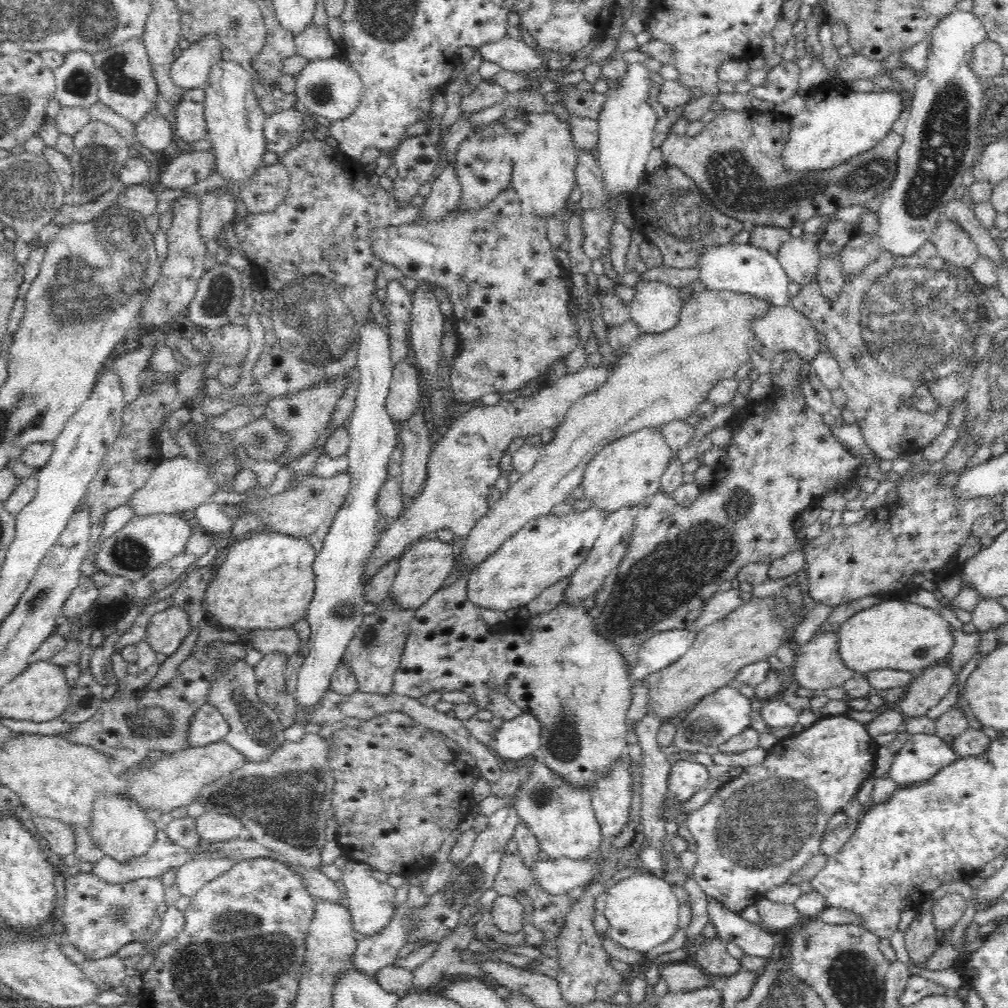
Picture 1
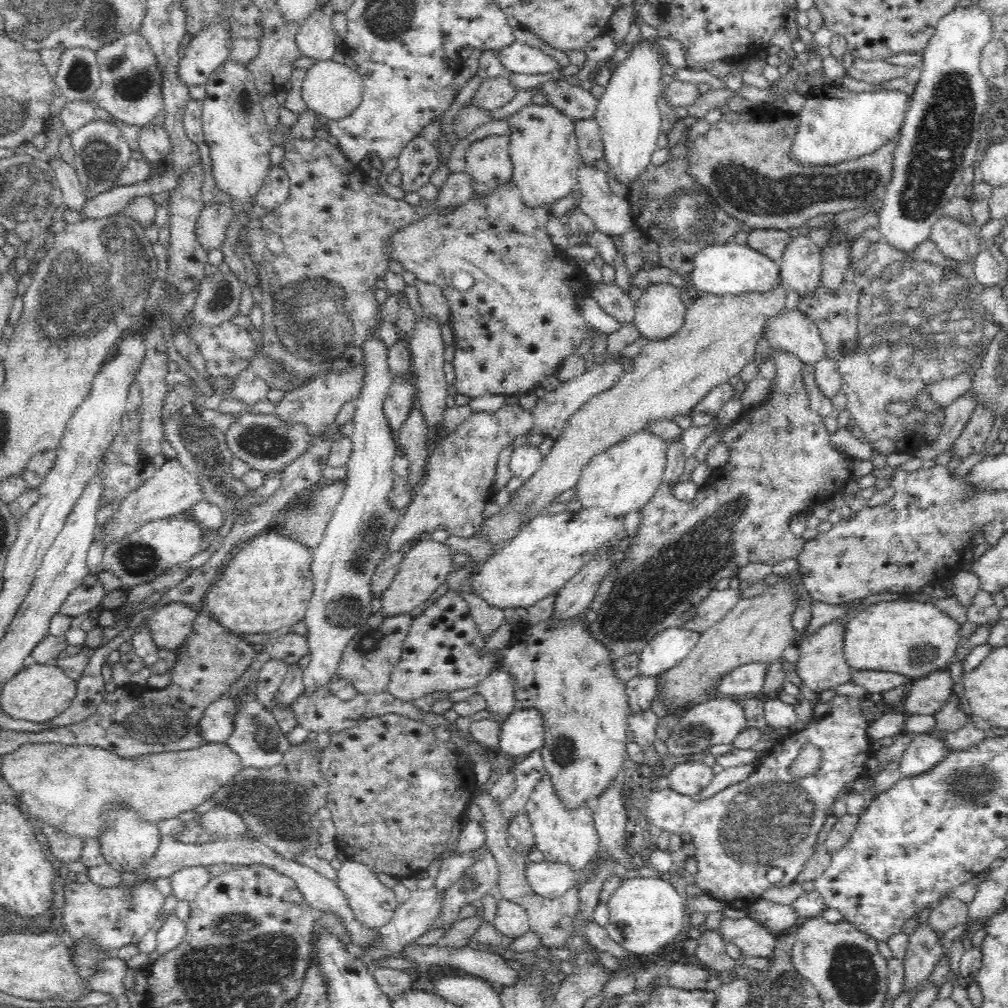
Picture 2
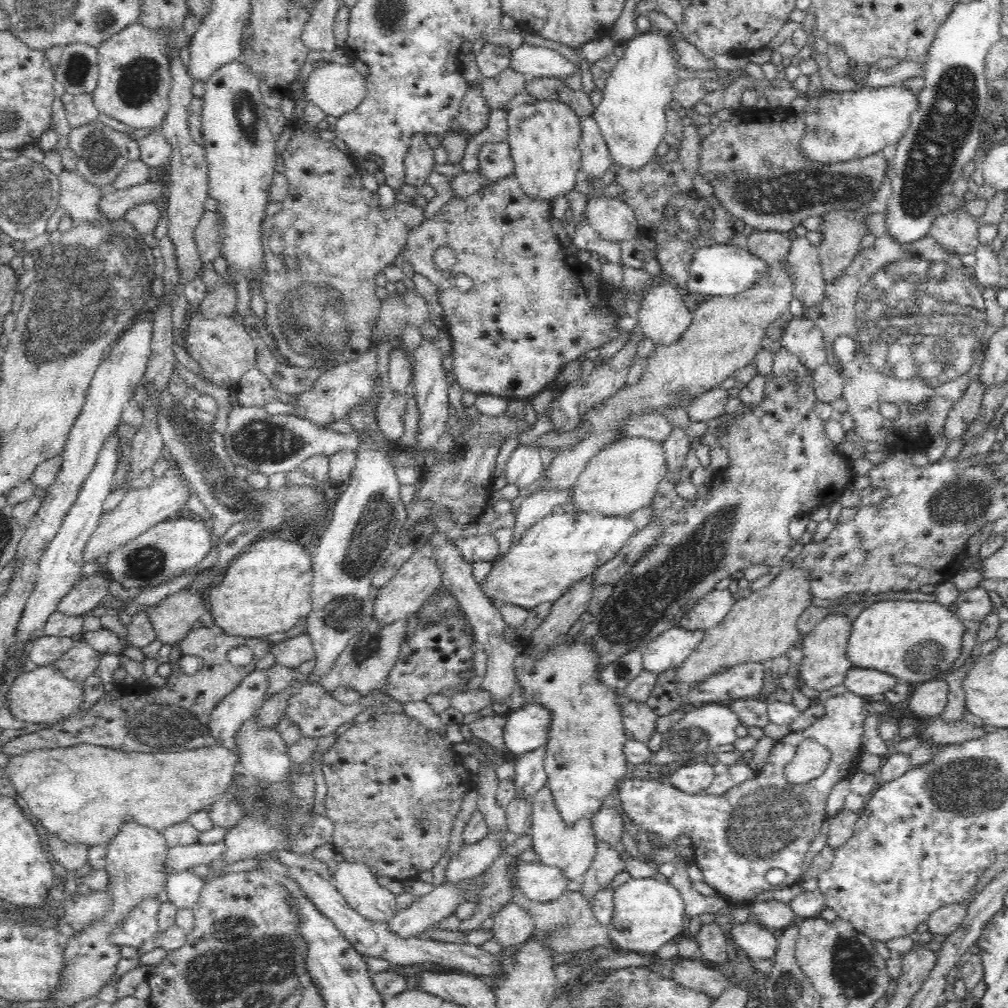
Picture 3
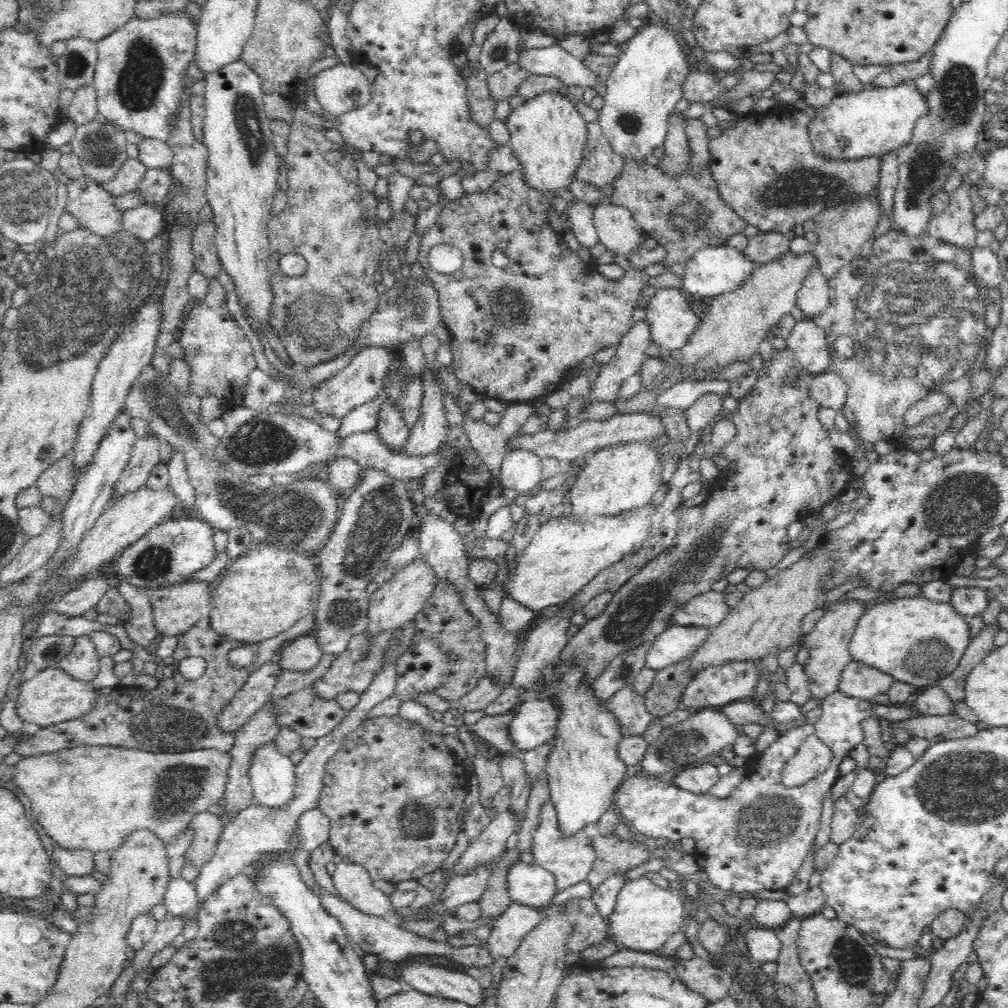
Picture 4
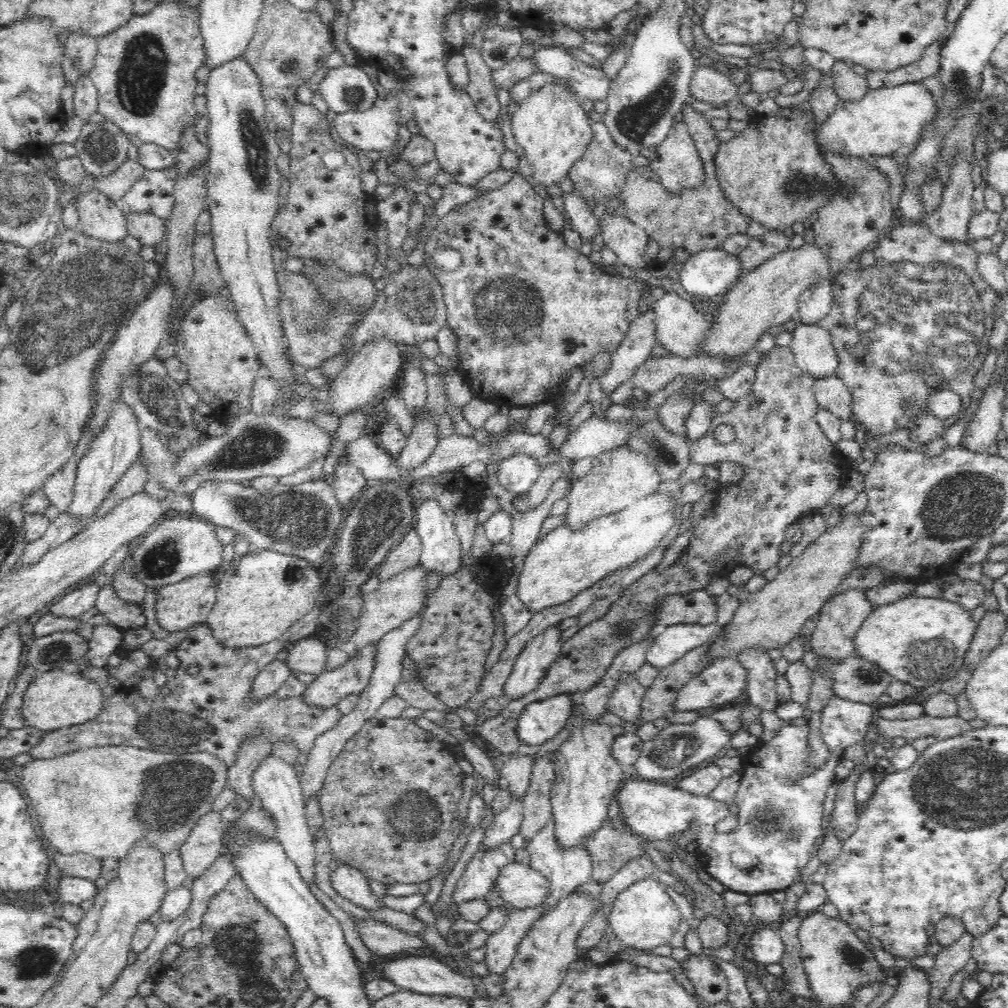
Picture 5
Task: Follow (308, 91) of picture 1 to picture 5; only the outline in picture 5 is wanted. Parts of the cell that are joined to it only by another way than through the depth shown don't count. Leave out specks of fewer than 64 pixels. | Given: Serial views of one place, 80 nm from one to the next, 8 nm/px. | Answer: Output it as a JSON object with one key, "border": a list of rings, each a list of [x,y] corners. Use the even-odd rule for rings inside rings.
{"border":[[[355,65],[330,69],[318,90],[328,109],[337,114],[365,112],[375,106],[378,94],[370,76]]]}

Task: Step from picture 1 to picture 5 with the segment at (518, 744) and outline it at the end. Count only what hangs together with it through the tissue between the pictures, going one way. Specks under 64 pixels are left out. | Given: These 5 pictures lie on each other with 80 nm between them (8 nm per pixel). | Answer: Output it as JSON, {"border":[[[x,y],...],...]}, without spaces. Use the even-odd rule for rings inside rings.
{"border":[[[558,693],[551,698],[531,703],[517,724],[520,742],[541,745],[554,738],[573,718],[576,695]]]}

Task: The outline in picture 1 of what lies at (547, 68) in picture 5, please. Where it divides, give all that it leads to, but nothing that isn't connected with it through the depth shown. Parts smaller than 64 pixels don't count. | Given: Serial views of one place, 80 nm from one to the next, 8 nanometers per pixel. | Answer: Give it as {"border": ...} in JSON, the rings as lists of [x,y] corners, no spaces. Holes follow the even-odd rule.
{"border":[[[510,36],[480,46],[475,50],[480,51],[482,60],[488,60],[499,64],[504,70],[512,72],[521,71],[522,69],[536,69],[543,65],[543,60],[536,54],[536,50],[528,46],[521,38],[515,39]]]}

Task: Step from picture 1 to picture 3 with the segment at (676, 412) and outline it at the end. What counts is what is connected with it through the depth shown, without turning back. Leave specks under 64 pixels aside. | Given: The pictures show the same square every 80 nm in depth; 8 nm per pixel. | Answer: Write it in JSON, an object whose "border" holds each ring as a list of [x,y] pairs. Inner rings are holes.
{"border":[[[780,261],[770,266],[770,272],[766,276],[766,280],[748,287],[746,291],[738,294],[714,295],[706,298],[703,303],[698,304],[698,308],[692,312],[692,321],[679,339],[673,344],[656,345],[656,354],[648,360],[646,364],[646,372],[642,376],[642,380],[636,386],[628,386],[626,390],[617,390],[608,400],[600,402],[596,405],[596,412],[592,412],[588,416],[588,426],[592,426],[592,436],[588,436],[588,440],[582,440],[570,448],[558,449],[556,456],[553,458],[550,466],[547,466],[548,480],[550,480],[550,488],[572,489],[581,472],[586,468],[588,462],[593,456],[596,456],[610,442],[620,440],[624,424],[628,420],[632,420],[632,416],[644,416],[644,412],[656,412],[660,410],[660,406],[674,406],[674,398],[686,390],[692,396],[700,396],[705,392],[711,391],[714,386],[719,386],[723,381],[734,376],[736,370],[745,368],[755,362],[756,355],[760,352],[763,337],[766,337],[766,328],[772,324],[777,318],[780,318],[786,310],[790,308],[792,302],[794,288],[794,279],[788,271],[788,261]]]}

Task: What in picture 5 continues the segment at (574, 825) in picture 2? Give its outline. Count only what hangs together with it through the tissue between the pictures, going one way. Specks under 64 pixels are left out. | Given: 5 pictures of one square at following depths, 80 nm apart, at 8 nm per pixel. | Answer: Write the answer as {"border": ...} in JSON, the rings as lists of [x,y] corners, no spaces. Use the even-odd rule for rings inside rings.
{"border":[[[550,818],[536,836],[532,837],[527,843],[526,850],[531,859],[529,865],[536,869],[536,872],[545,876],[549,882],[548,894],[542,904],[543,906],[547,906],[543,910],[543,914],[547,915],[562,897],[567,897],[573,893],[578,886],[582,886],[582,884],[591,881],[593,872],[592,857],[588,855],[585,842],[582,842],[583,844],[576,849],[564,851],[556,840],[555,822],[553,818]]]}

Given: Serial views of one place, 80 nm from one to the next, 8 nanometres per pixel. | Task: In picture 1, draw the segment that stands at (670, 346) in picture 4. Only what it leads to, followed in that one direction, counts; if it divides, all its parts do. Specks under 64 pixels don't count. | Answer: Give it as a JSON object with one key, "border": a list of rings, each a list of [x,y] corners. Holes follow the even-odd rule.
{"border":[[[640,281],[636,286],[637,293],[630,304],[630,316],[643,333],[660,333],[672,328],[680,318],[683,301],[678,297],[676,287],[664,281]]]}

